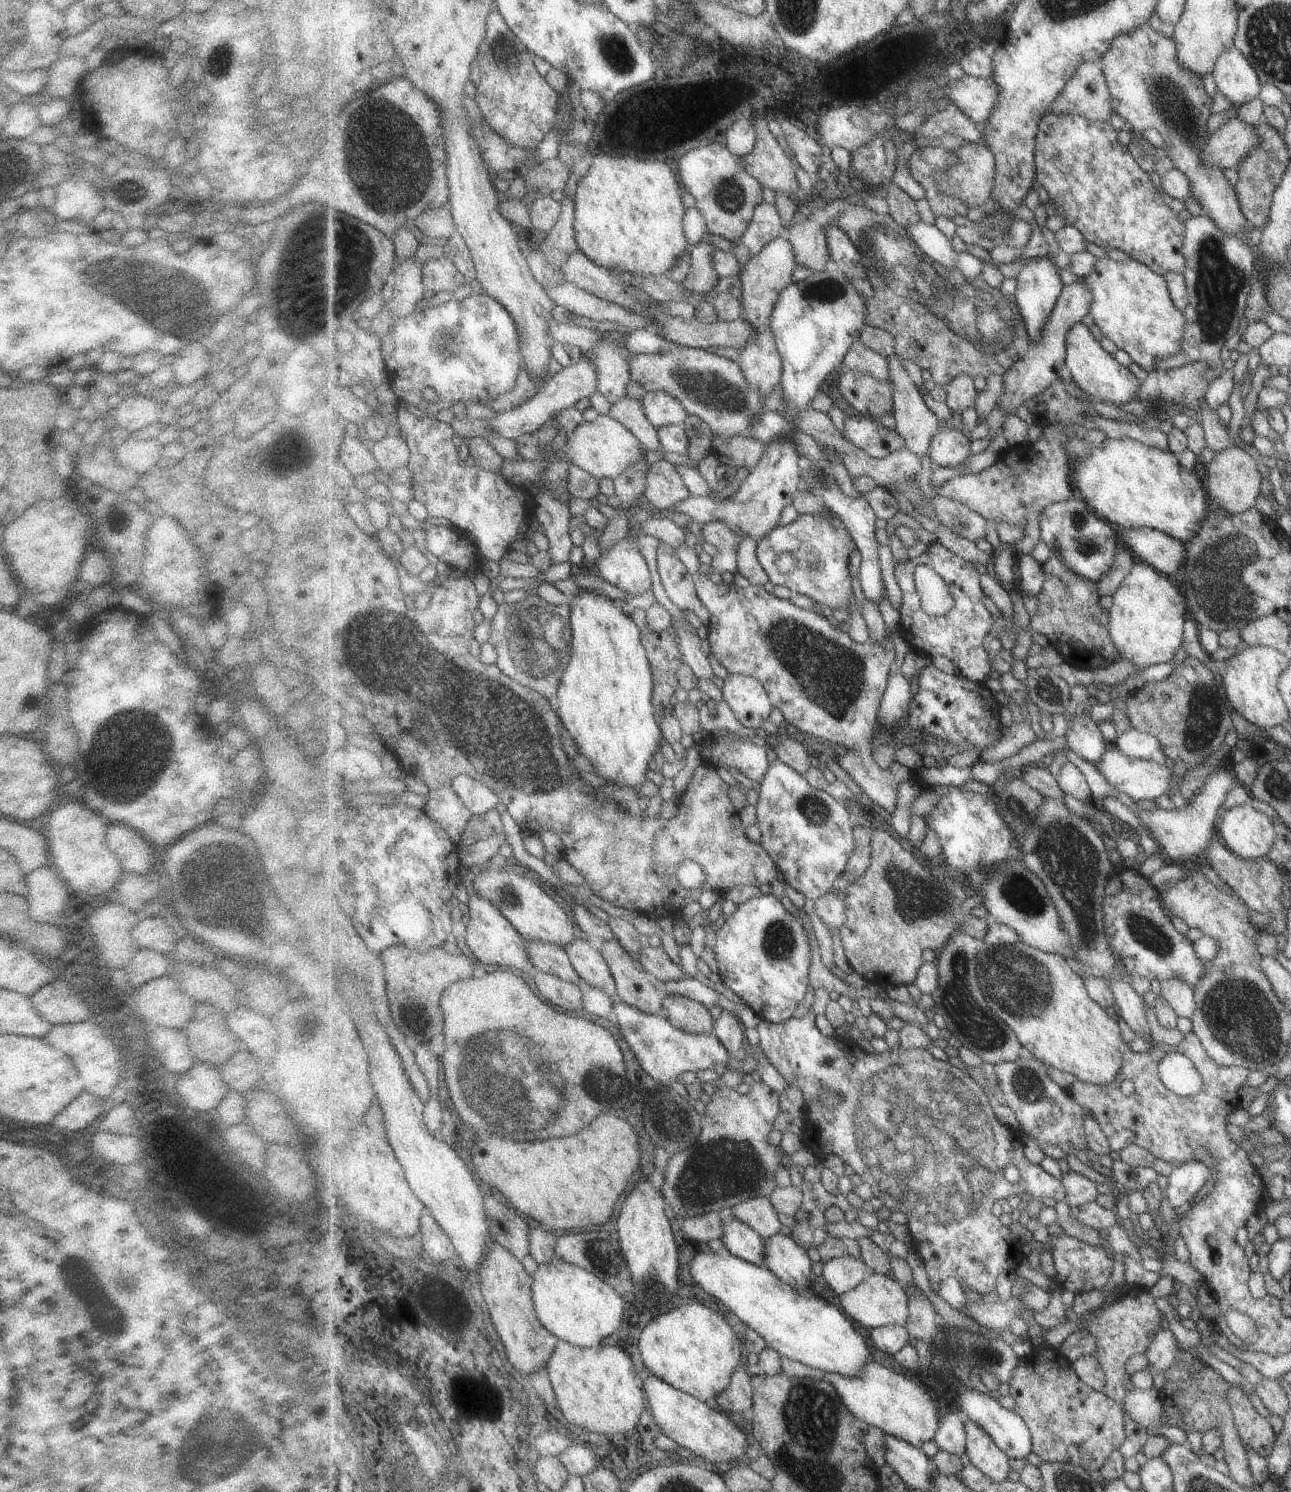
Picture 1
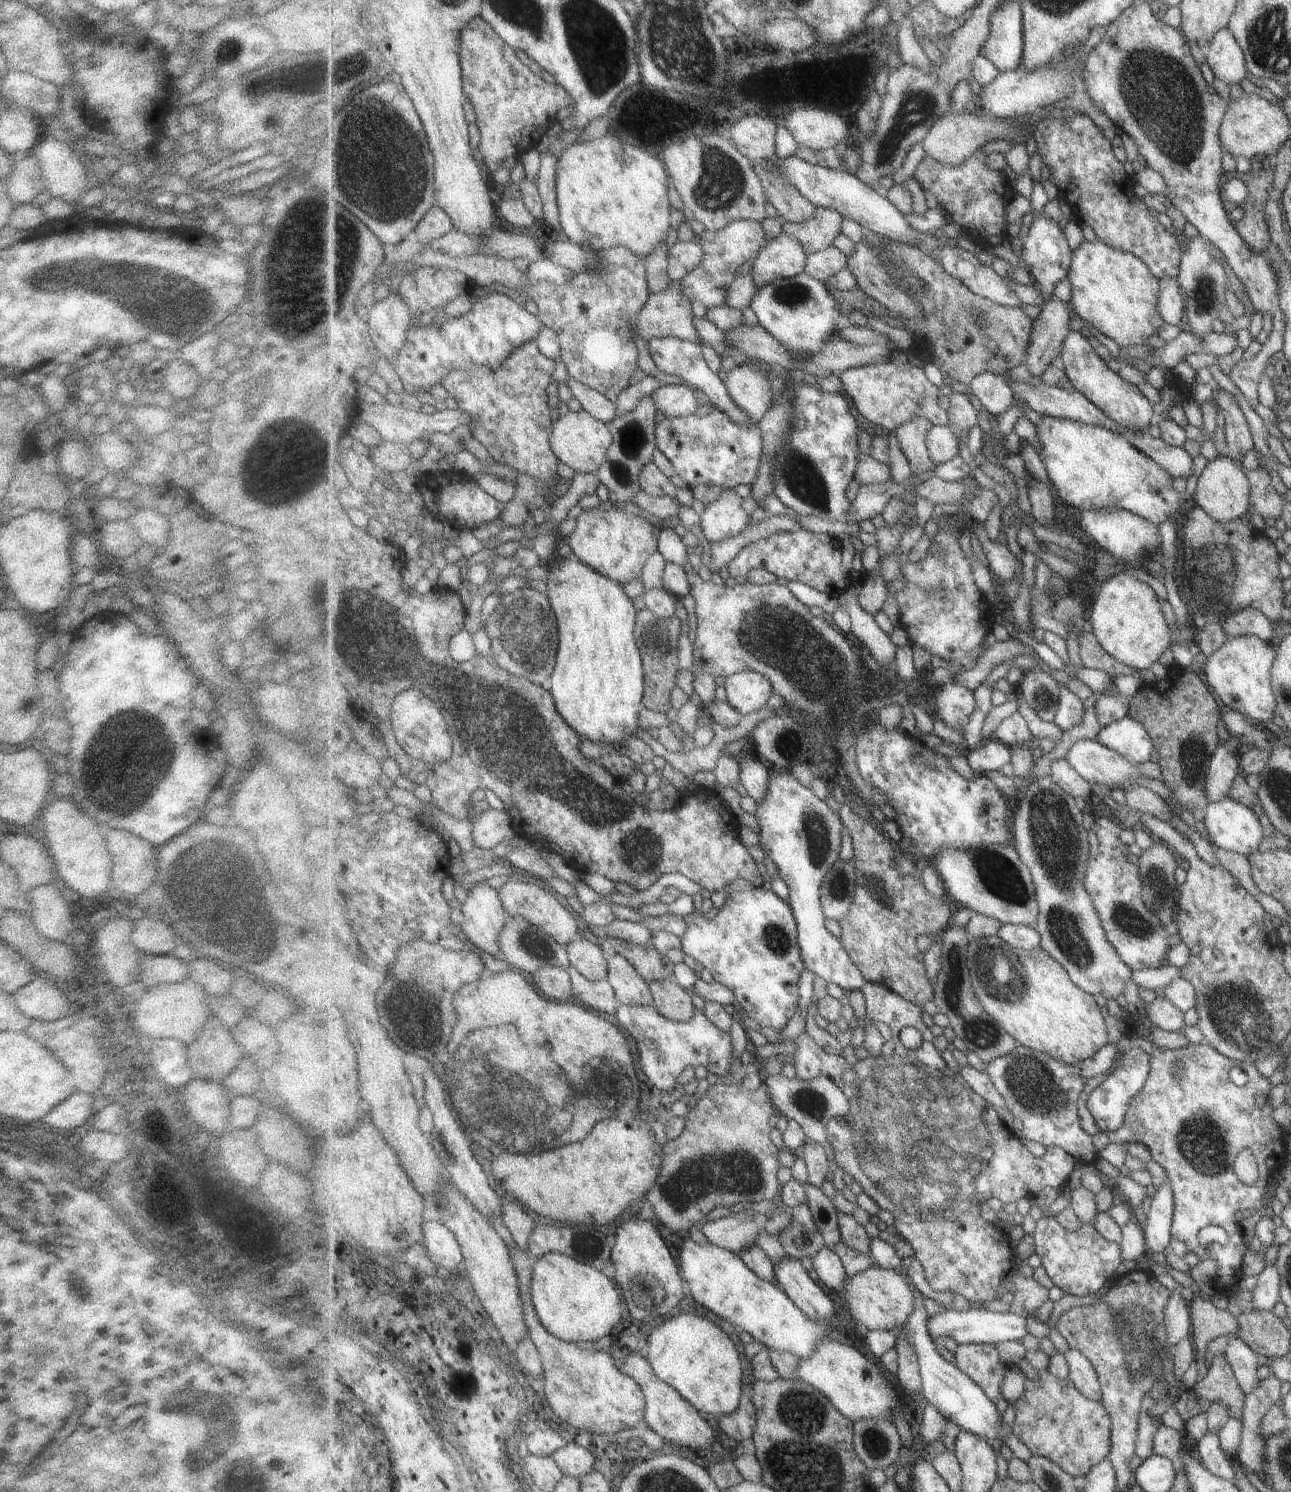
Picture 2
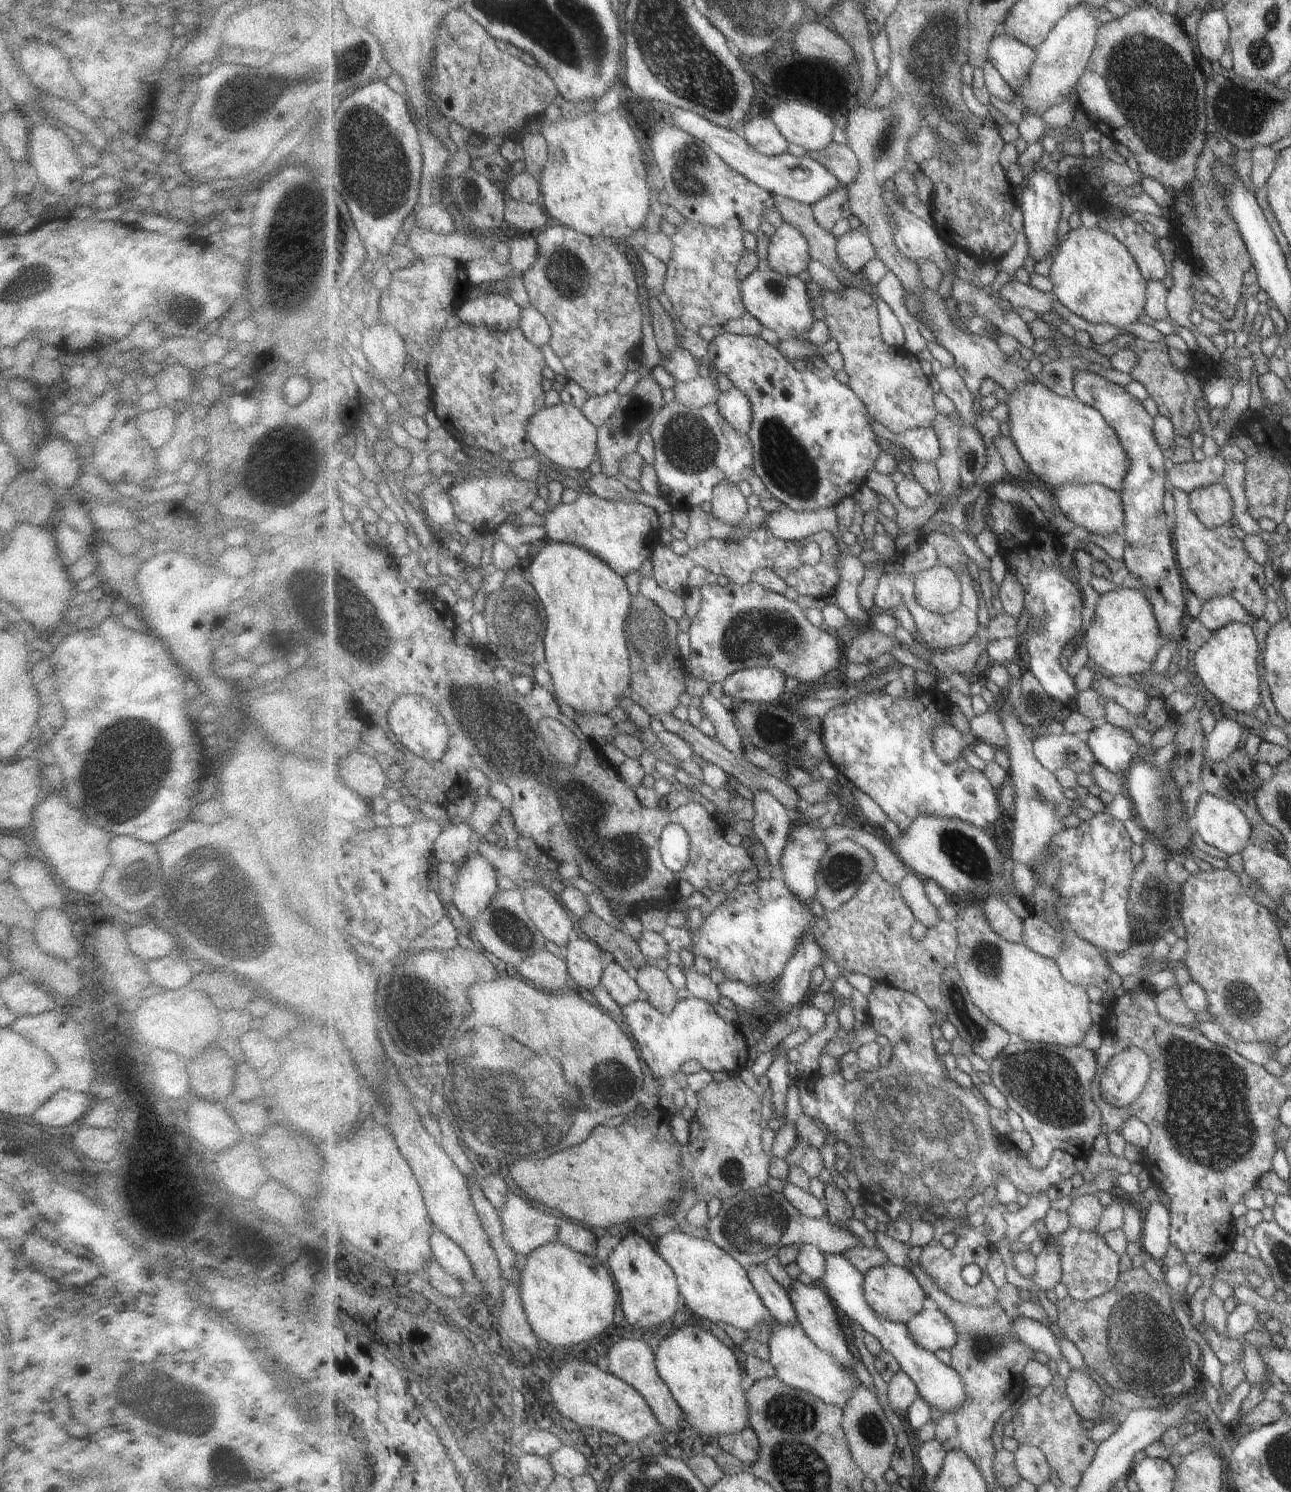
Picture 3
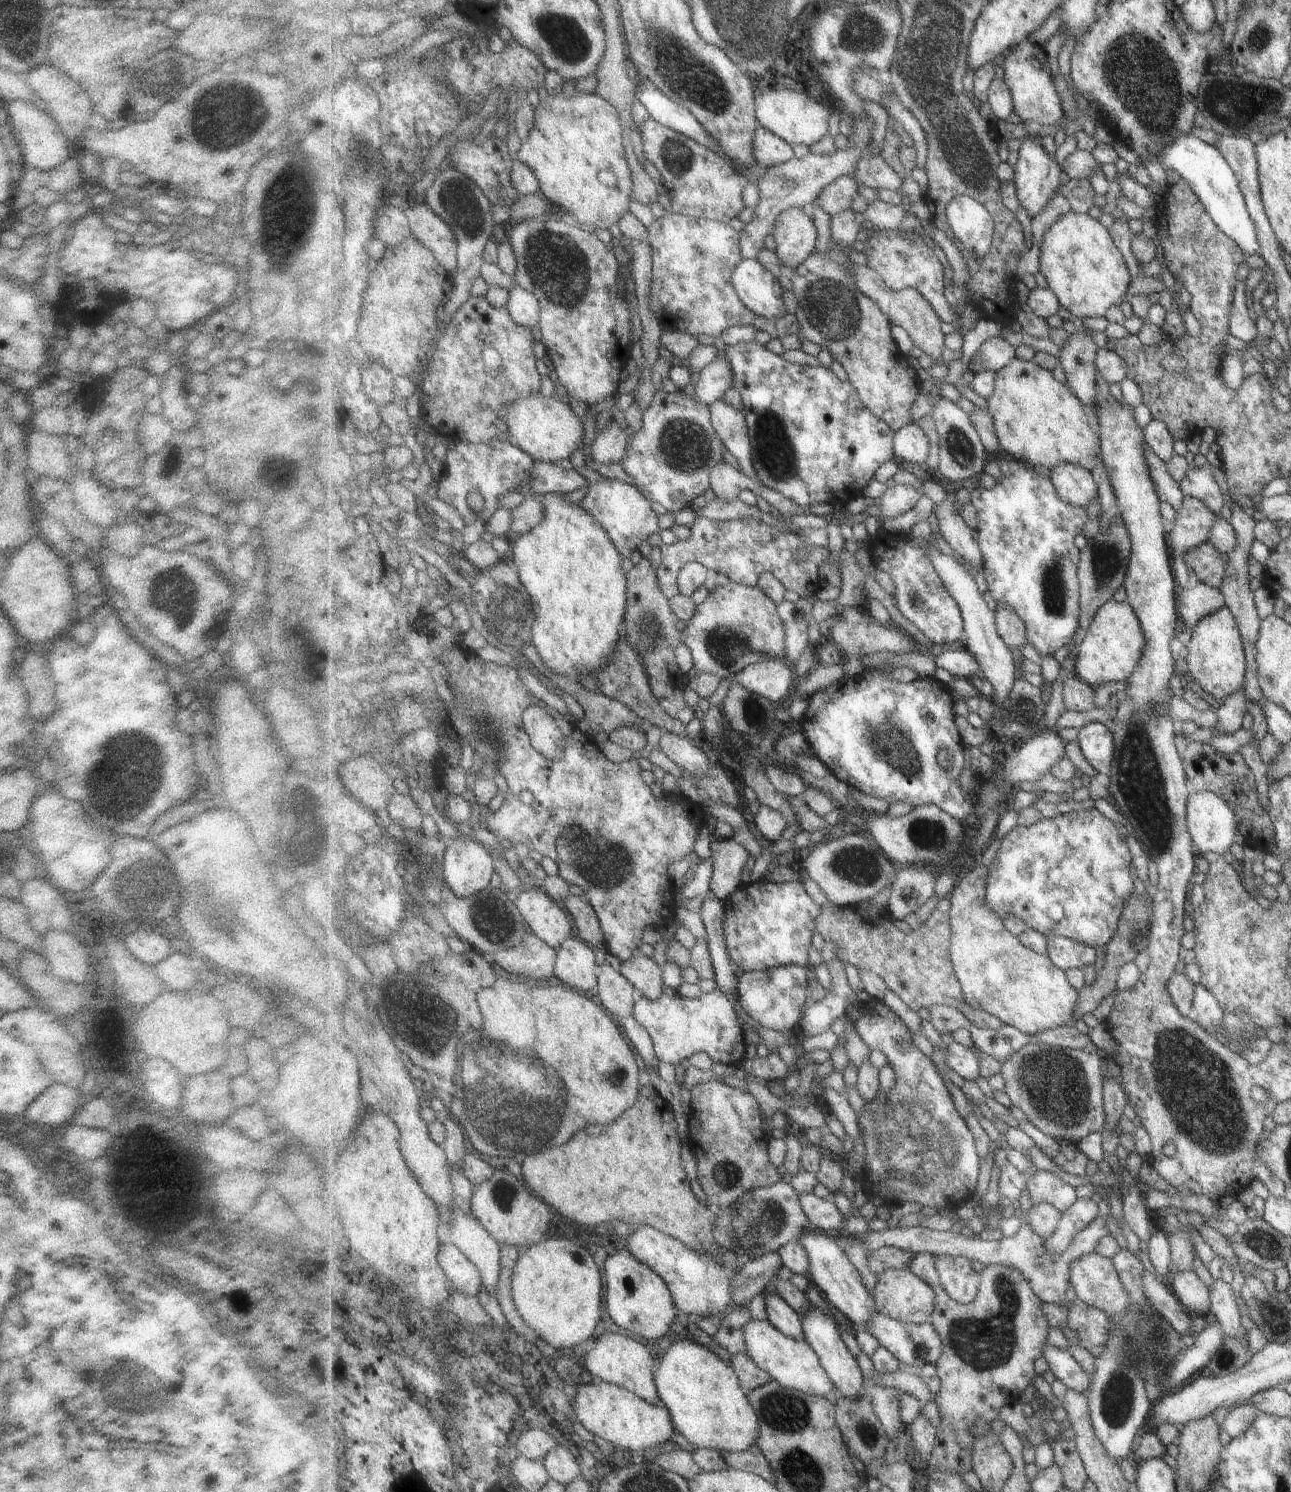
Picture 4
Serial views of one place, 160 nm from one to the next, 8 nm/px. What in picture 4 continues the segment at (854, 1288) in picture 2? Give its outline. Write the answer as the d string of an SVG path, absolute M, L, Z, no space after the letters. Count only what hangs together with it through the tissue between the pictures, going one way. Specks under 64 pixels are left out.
M894 1268L878 1275L872 1295L879 1313L906 1323L921 1324L930 1320L935 1304L934 1287L913 1274L910 1268Z

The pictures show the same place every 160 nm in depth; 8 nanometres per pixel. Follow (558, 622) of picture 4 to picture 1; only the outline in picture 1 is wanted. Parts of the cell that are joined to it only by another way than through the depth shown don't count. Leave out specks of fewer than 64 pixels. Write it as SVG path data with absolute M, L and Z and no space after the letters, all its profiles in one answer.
M586 590L585 593L579 597L571 599L572 613L570 616L570 623L572 631L574 632L574 648L572 650L572 657L570 665L564 670L562 680L558 688L559 708L558 714L562 719L562 724L565 728L566 734L571 736L579 749L580 754L585 756L586 760L592 765L592 771L598 776L602 776L608 781L608 784L616 784L621 786L631 786L633 790L637 790L647 779L647 772L651 770L650 764L654 761L656 754L659 754L661 742L663 742L663 733L660 726L660 717L654 710L654 675L650 659L646 653L646 647L642 640L643 630L635 626L635 622L626 615L625 608L621 605L622 602L617 599L611 599L602 595L597 590Z

